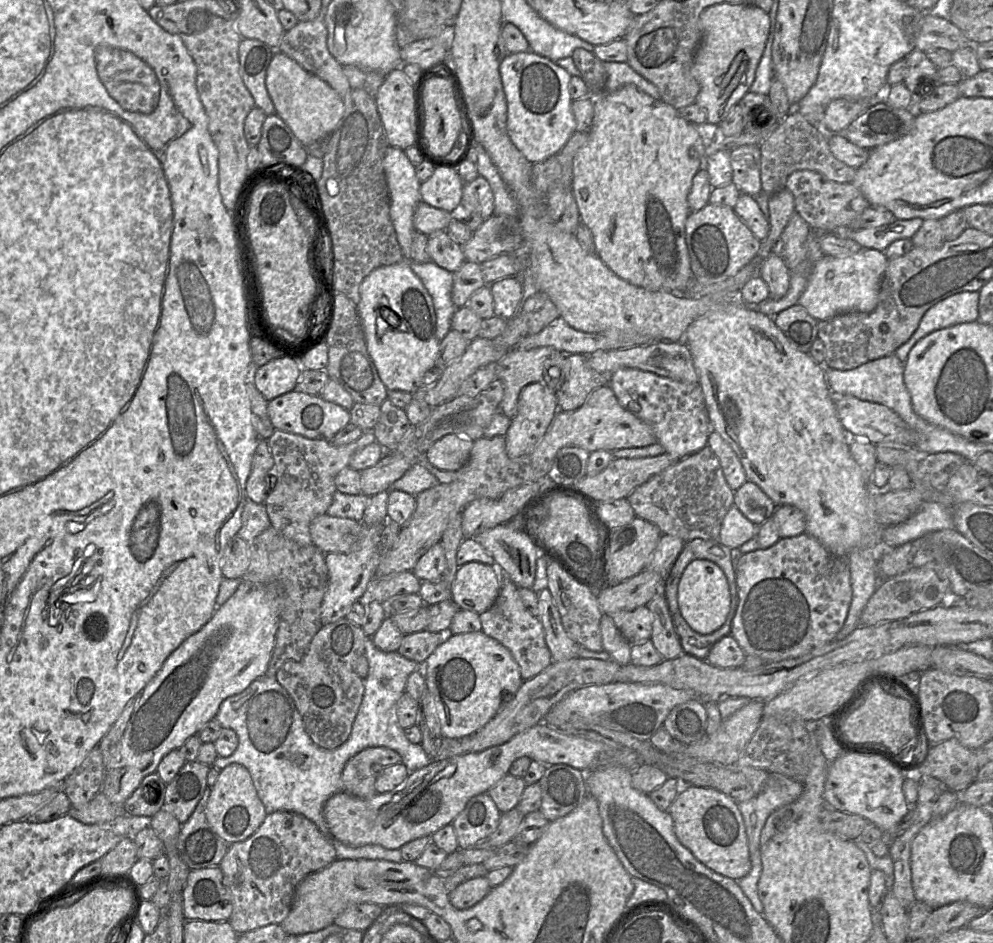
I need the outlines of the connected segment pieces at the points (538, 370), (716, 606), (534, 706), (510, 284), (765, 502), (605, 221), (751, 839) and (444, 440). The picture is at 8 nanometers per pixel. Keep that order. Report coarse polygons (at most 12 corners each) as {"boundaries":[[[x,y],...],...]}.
{"boundaries":[[[553,347],[512,349],[497,362],[511,420],[521,391],[540,382],[557,392],[567,354]],[[693,560],[678,605],[695,632],[721,628],[731,606],[722,569]],[[613,660],[553,662],[438,758],[480,752],[542,723],[569,693],[613,682]],[[519,276],[489,287],[494,315],[511,319],[525,300]],[[754,482],[734,494],[734,505],[756,526],[777,505]],[[633,84],[591,93],[572,192],[595,253],[649,291],[694,281],[702,138]],[[769,773],[757,796],[738,802],[752,867],[735,881],[761,915],[761,831],[770,814],[797,800],[802,783]],[[448,434],[425,457],[440,470],[458,471],[474,441]]]}

